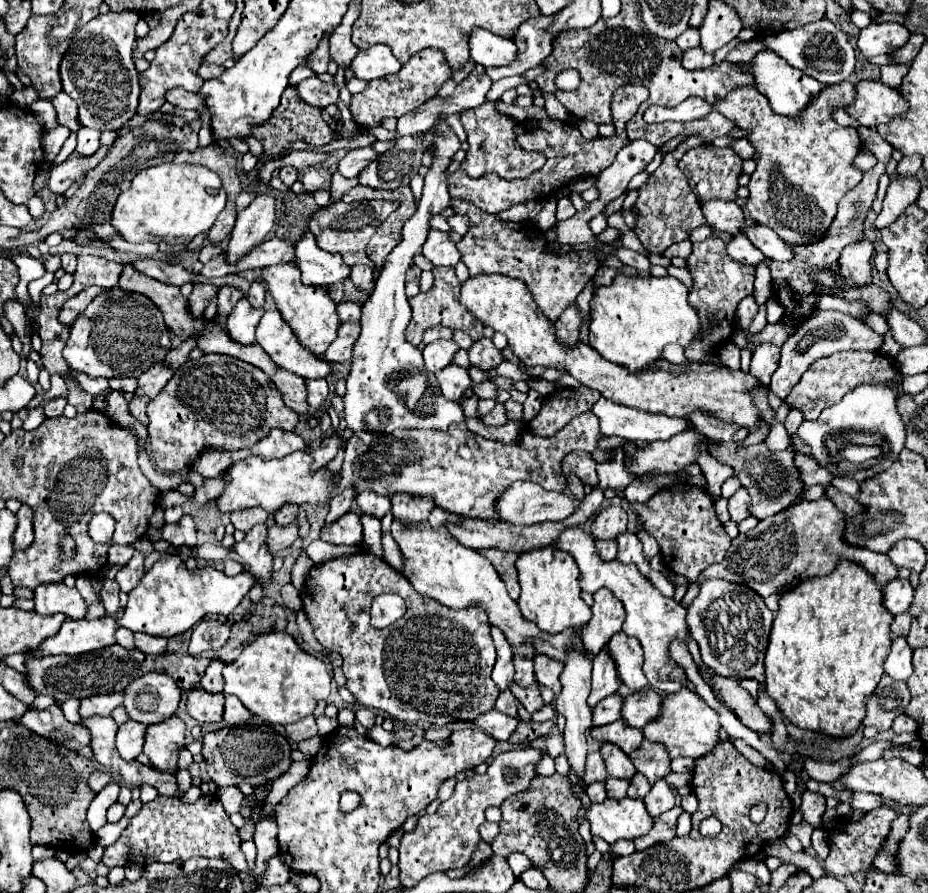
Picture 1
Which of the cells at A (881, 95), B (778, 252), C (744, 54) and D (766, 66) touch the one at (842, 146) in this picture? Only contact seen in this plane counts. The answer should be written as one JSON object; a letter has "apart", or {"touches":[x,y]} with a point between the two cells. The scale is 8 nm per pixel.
{"A":{"touches":[854,99]},"B":{"touches":[773,231]},"C":{"touches":[835,83]},"D":{"touches":[782,113]}}

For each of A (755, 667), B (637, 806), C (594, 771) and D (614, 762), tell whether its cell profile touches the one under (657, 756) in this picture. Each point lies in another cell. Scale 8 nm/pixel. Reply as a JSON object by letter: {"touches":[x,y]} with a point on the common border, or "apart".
{"A":"apart","B":"apart","C":"apart","D":{"touches":[632,763]}}

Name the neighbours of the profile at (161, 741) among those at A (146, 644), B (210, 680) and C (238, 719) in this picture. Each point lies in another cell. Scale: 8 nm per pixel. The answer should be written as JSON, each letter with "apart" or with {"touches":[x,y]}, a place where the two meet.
{"A":"apart","B":"apart","C":"apart"}

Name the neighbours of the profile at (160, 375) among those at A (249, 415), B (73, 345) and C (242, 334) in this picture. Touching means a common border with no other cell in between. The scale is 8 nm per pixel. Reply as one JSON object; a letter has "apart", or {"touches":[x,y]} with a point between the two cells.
{"A":{"touches":[163,386]},"B":{"touches":[149,367]},"C":"apart"}

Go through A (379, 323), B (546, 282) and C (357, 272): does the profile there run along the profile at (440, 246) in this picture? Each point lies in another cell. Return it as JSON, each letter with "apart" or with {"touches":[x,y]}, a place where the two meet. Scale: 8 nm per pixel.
{"A":{"touches":[425,240]},"B":{"touches":[459,251]},"C":"apart"}

